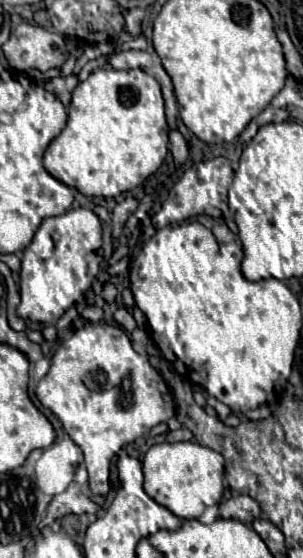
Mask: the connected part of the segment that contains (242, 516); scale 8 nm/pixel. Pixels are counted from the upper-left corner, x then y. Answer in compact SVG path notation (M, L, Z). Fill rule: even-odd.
M233 495L231 499L219 505L219 517L223 519L239 519L245 525L251 525L255 519L261 517L261 507L255 499L247 495Z

